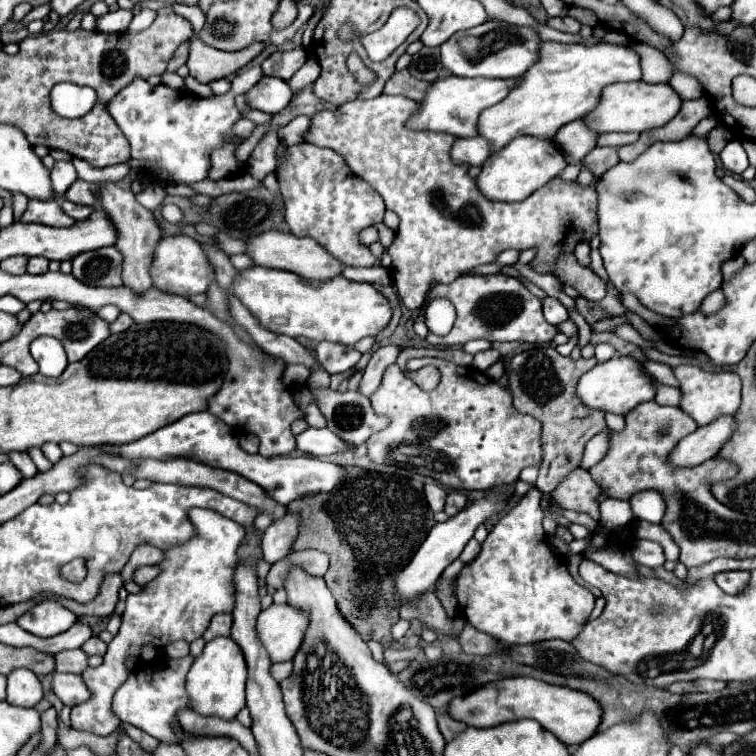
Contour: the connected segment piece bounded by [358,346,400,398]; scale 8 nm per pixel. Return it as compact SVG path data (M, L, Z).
M384 346L384 348L378 348L378 350L372 354L368 366L364 368L360 386L358 386L358 392L360 392L360 394L364 394L366 398L370 398L370 396L378 390L386 366L388 366L390 362L394 364L398 352L400 352L398 346Z

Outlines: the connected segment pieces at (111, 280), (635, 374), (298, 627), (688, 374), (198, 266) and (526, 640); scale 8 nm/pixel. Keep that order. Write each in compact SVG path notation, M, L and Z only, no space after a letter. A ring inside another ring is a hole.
M98 248L82 252L72 260L72 274L94 286L122 286L122 254L118 248Z
M614 356L604 364L596 364L578 380L578 398L586 406L620 416L626 416L626 412L630 412L642 402L654 400L654 396L656 396L656 386L652 378L644 372L642 364L632 356Z
M290 604L262 610L256 622L256 634L266 648L272 662L292 660L302 642L302 632L306 632L308 616L306 612L292 608Z
M678 366L674 368L676 378L680 380L682 402L680 408L696 420L698 426L714 422L718 416L732 416L740 406L740 378L734 372L704 372L696 366Z
M164 236L164 238L160 238L154 248L150 276L152 276L152 284L156 288L160 288L162 292L170 292L170 294L186 296L186 298L196 296L196 294L204 294L206 286L210 286L210 282L214 278L210 260L206 258L202 246L190 236Z
M534 488L522 498L518 506L514 506L498 520L494 530L484 540L480 554L472 562L464 564L464 568L456 576L456 600L466 620L476 630L486 632L510 646L534 644L554 638L570 642L586 624L596 602L596 596L570 576L564 560L550 558L550 546L542 530L542 518L544 514L540 508L540 490Z

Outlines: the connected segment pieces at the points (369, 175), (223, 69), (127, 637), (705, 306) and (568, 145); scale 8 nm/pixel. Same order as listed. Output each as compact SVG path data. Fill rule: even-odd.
M382 94L372 100L352 100L348 104L342 104L334 112L330 110L316 112L312 116L310 128L304 132L306 142L316 146L326 146L342 154L348 166L382 194L386 208L398 214L400 226L392 246L388 248L388 254L392 258L392 268L394 268L392 274L394 286L406 308L420 310L432 282L450 284L458 276L476 268L478 264L480 266L492 264L496 256L508 248L516 248L516 250L538 248L532 268L536 272L550 272L554 260L562 252L572 252L578 242L588 242L596 234L598 230L596 184L582 188L578 186L578 182L564 182L560 178L554 178L550 180L550 184L542 186L522 202L512 202L512 204L492 202L482 196L482 192L476 186L476 180L470 178L468 174L470 166L456 164L450 158L450 148L456 136L444 132L408 128L406 122L414 116L414 112L418 112L418 102L404 96Z
M190 38L190 50L186 66L190 76L200 80L202 84L210 80L226 78L246 66L252 58L256 58L264 50L264 44L252 44L246 52L218 52L208 44L202 44L198 38Z
M200 508L190 510L190 520L198 536L164 552L166 560L160 564L162 574L146 584L138 594L130 594L126 598L120 632L108 644L104 662L98 668L86 668L82 672L84 684L90 688L92 698L72 708L72 728L86 730L98 736L112 734L120 726L118 716L112 712L112 696L130 676L126 660L130 656L140 656L140 650L146 644L154 648L164 648L176 640L184 640L190 644L204 634L214 614L234 610L234 570L240 564L238 548L242 546L246 536L244 528L240 524L234 524L234 520L226 520L216 512Z
M716 290L714 294L710 294L710 296L702 302L700 310L702 310L702 314L712 314L712 312L718 312L724 304L726 304L726 300L724 300L722 290Z
M574 120L560 128L554 136L554 142L562 148L568 162L580 162L590 150L596 148L598 132L590 130L584 120Z

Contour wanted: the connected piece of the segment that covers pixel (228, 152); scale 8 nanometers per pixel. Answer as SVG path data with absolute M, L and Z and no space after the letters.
M226 142L224 148L212 152L212 168L208 172L208 178L220 180L220 178L228 178L240 170L236 164L236 158L234 158L234 150L236 150L236 142Z

